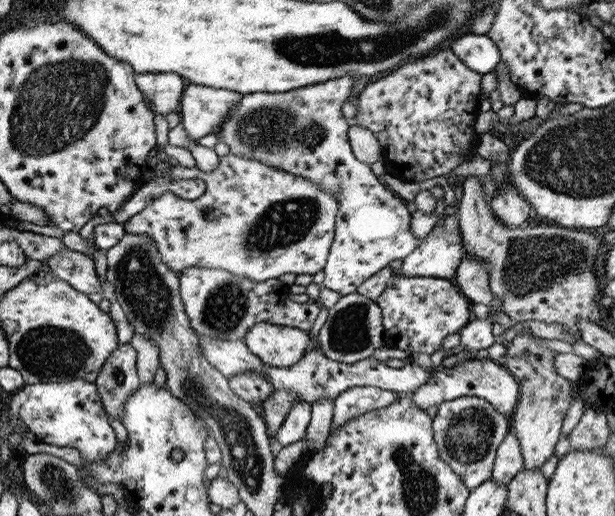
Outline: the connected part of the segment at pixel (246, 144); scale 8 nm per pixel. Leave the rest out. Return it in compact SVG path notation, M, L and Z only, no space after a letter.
M344 75L330 79L327 83L309 84L282 94L257 92L244 94L242 101L221 124L216 133L219 142L229 146L230 154L255 159L267 167L287 171L310 179L321 191L329 191L339 201L336 215L334 240L324 266L325 279L322 287L337 291L342 296L355 293L363 281L388 267L391 261L403 260L423 239L416 238L411 232L410 213L407 203L386 187L381 178L375 177L376 171L367 163L361 163L352 153L348 141L349 125L343 118L343 105L351 97L353 86L360 84L357 79Z

